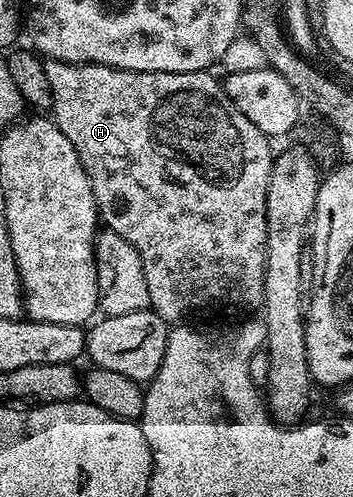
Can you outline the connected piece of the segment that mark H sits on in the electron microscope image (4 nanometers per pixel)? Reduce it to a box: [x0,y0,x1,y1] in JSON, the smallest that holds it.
[44,60,274,324]

